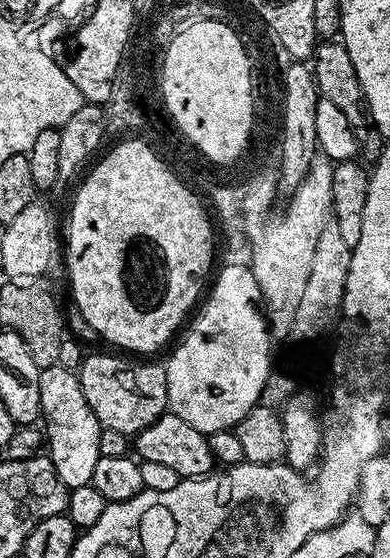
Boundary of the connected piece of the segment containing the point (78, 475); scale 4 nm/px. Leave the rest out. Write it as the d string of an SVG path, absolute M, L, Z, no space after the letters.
M60 364L58 366L51 366L47 370L39 371L41 408L43 409L41 422L42 425L47 425L47 434L45 430L45 450L47 446L48 451L46 450L46 453L50 457L61 484L65 484L68 491L72 491L82 486L91 485L93 468L97 468L97 460L101 456L101 449L99 450L101 427L97 416L93 412L93 408L89 408L89 400L85 400L85 392L81 392L78 373L74 369L66 370L65 366Z

